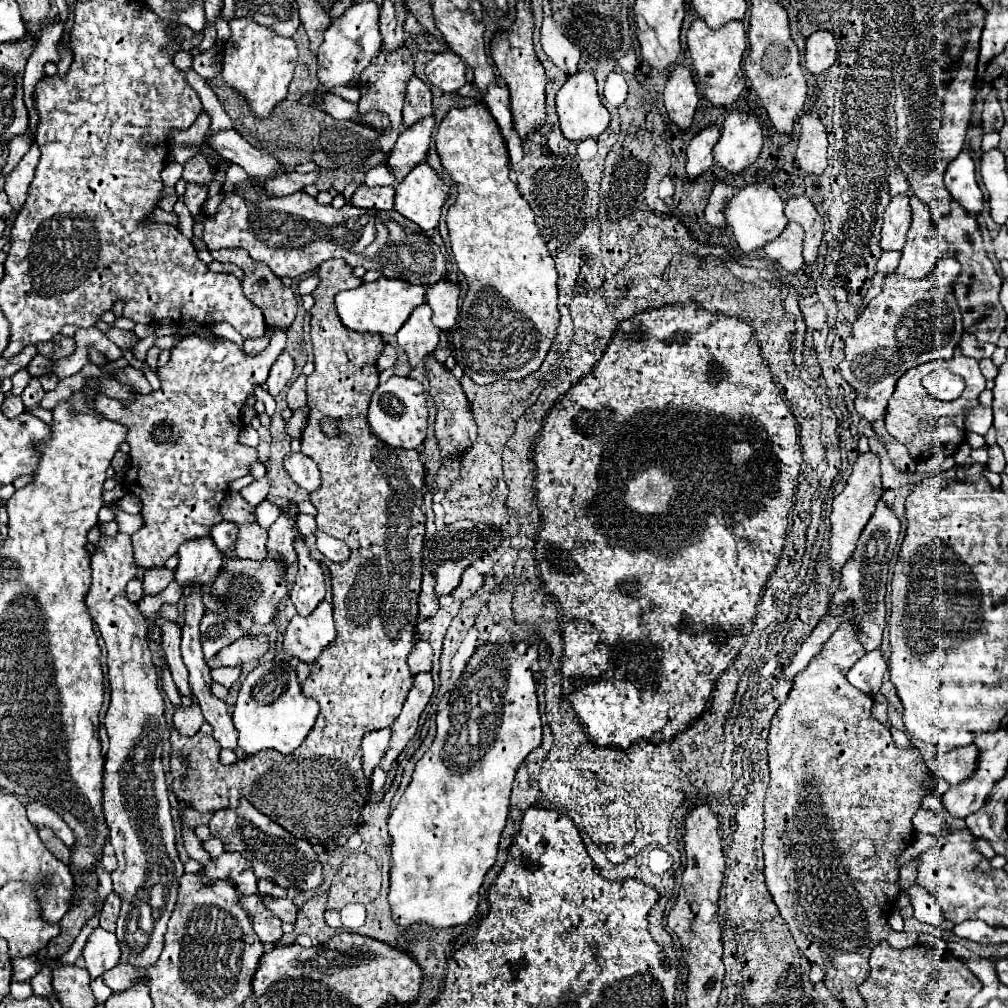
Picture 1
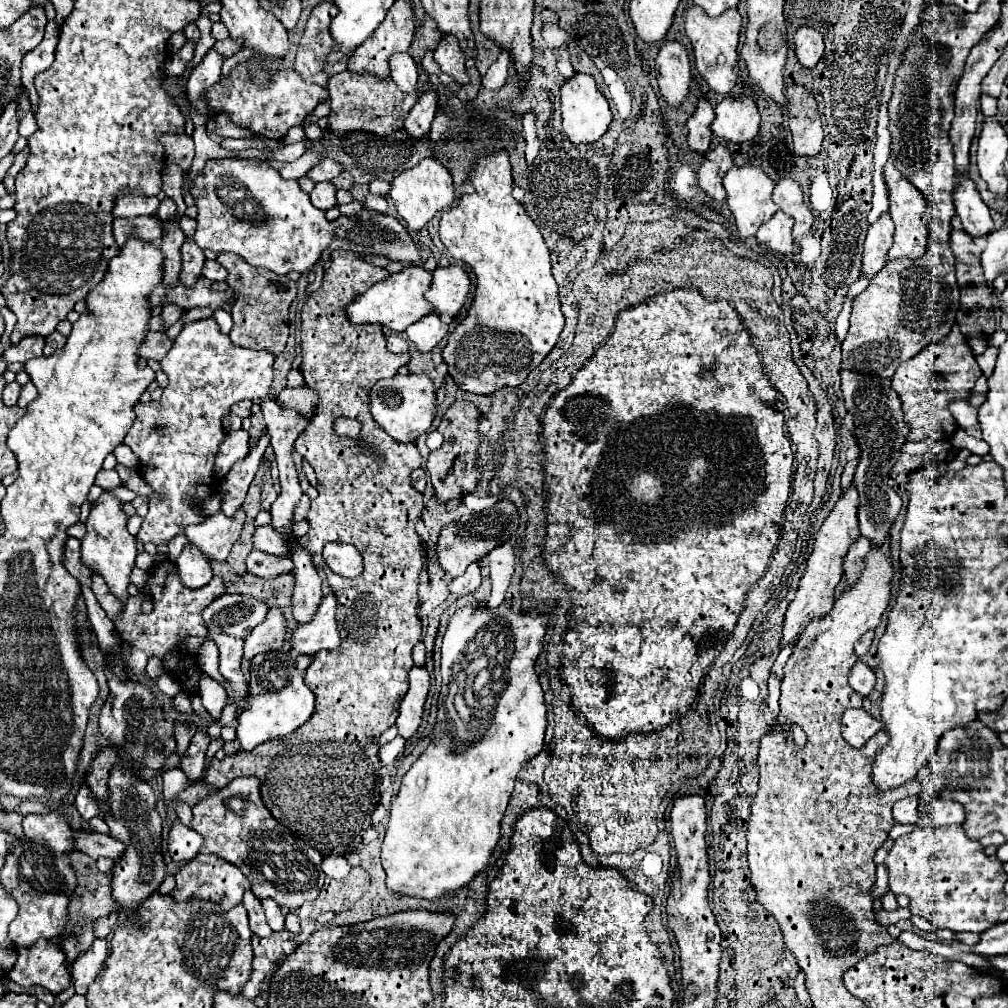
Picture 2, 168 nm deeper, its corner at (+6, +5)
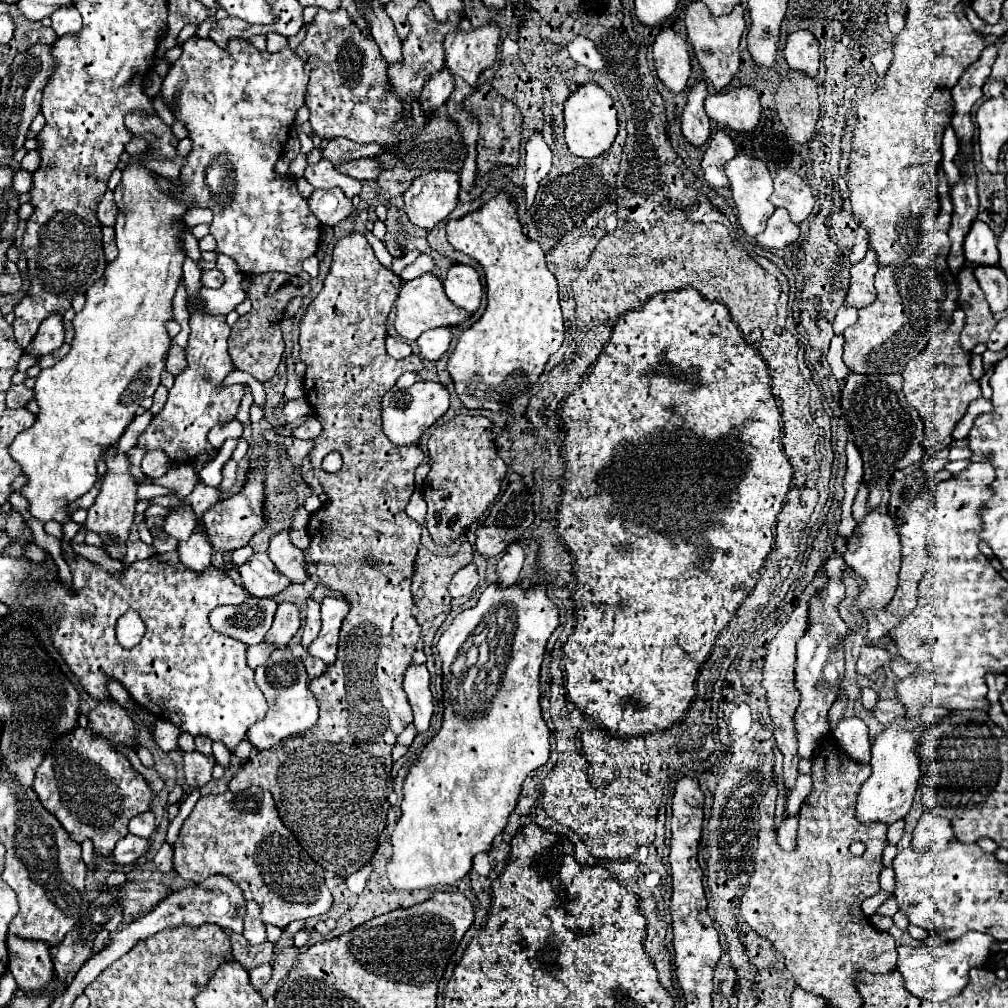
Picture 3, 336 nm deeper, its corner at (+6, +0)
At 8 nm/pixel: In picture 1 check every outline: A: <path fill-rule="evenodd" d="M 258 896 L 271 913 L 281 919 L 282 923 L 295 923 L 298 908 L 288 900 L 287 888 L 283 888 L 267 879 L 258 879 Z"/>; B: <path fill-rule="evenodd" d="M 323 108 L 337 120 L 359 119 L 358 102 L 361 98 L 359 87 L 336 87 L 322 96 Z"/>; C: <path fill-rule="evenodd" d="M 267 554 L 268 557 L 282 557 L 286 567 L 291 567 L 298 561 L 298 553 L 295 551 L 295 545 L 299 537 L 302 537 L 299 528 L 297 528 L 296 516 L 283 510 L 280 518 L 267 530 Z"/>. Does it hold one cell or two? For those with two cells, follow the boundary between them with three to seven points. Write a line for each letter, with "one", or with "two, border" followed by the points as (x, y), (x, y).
A: two, border (258, 894), (272, 895), (285, 897)
B: two, border (331, 92), (338, 95), (344, 101), (357, 104)
C: one

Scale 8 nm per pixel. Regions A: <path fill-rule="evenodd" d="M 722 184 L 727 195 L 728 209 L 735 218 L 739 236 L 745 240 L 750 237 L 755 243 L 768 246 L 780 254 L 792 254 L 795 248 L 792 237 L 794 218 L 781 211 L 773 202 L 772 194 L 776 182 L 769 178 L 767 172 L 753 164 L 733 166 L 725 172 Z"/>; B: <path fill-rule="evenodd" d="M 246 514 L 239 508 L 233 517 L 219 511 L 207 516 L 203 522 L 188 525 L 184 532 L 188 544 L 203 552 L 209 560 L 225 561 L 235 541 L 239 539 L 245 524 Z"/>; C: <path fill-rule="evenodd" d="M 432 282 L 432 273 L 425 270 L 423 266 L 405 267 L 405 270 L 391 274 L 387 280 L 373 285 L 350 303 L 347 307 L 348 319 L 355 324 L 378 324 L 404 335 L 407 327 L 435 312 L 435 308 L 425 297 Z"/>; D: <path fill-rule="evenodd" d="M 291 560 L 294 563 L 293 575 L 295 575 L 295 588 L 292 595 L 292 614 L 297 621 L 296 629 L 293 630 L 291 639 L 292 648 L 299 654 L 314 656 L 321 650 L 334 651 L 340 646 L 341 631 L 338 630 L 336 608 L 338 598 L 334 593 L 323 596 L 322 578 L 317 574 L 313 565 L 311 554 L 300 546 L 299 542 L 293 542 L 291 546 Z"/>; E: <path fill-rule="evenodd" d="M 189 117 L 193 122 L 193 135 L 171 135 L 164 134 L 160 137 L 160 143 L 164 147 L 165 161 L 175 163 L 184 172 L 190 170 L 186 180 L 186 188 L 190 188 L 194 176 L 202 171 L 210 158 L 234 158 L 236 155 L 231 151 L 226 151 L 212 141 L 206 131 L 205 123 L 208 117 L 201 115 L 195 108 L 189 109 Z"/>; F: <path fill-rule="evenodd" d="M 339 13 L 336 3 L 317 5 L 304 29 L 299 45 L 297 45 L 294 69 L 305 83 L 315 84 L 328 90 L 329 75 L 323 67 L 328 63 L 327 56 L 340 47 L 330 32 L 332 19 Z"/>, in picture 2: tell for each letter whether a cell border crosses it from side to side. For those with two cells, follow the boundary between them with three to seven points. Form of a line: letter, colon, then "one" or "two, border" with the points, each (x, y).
A: two, border (780, 210), (777, 210), (758, 227), (757, 232), (753, 236), (754, 238)
B: one
C: one
D: two, border (324, 596), (320, 600), (316, 613), (312, 618), (306, 623), (298, 624)
E: two, border (192, 136), (194, 155), (190, 169)
F: one

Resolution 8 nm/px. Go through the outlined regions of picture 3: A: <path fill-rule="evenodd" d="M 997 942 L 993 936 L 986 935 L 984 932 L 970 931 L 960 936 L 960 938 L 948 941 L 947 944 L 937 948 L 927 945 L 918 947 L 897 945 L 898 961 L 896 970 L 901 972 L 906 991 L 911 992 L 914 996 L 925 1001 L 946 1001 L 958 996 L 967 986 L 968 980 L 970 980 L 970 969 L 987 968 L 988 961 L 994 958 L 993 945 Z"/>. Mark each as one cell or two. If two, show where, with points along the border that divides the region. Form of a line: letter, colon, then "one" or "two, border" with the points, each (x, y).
A: one

